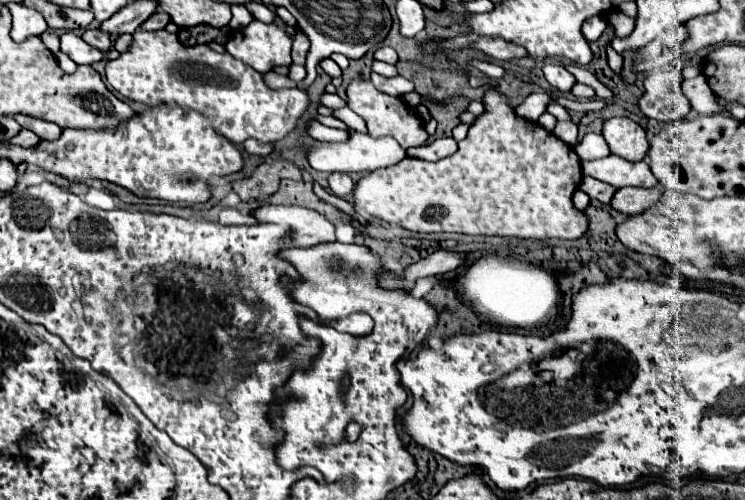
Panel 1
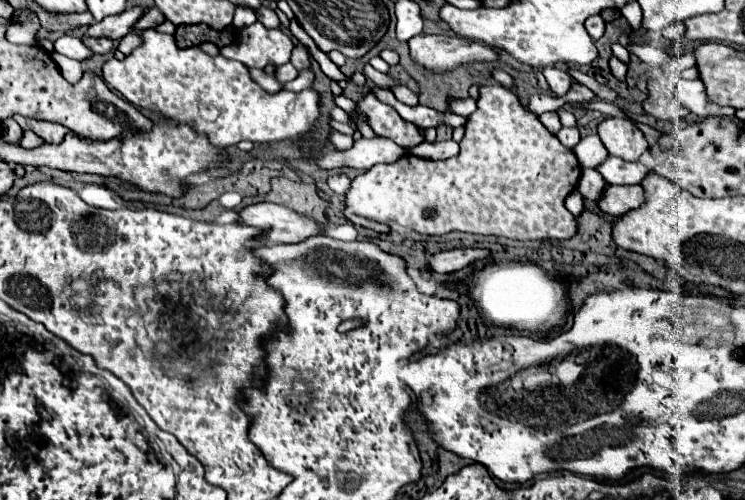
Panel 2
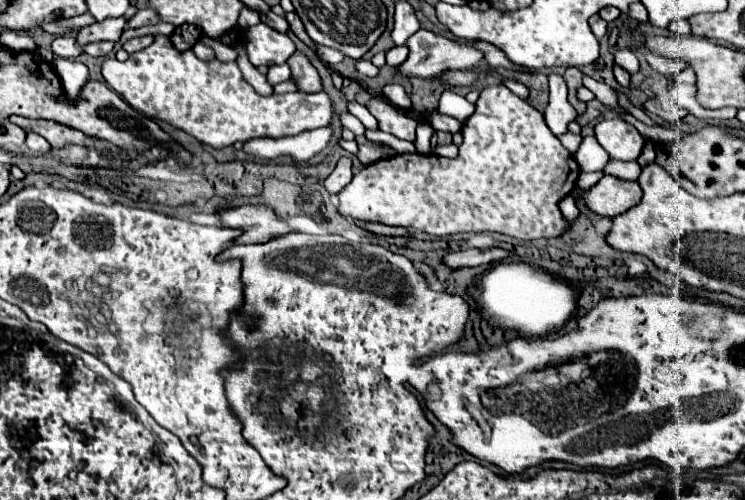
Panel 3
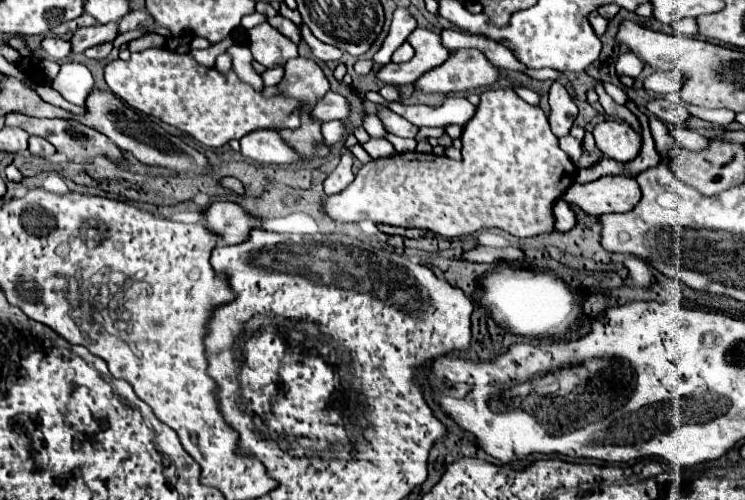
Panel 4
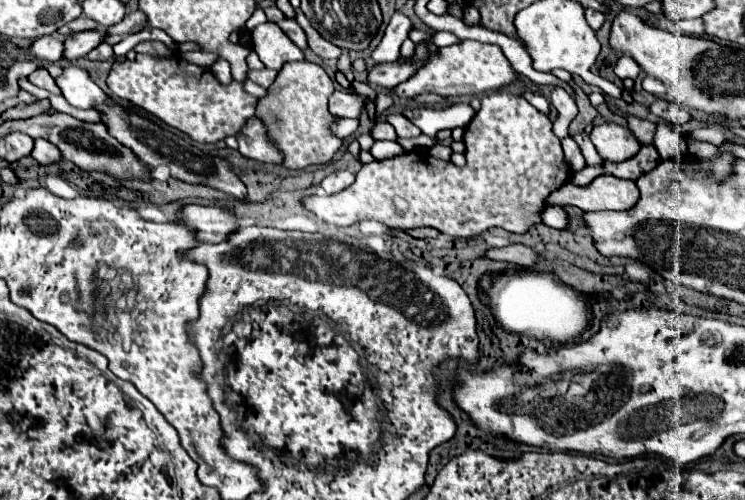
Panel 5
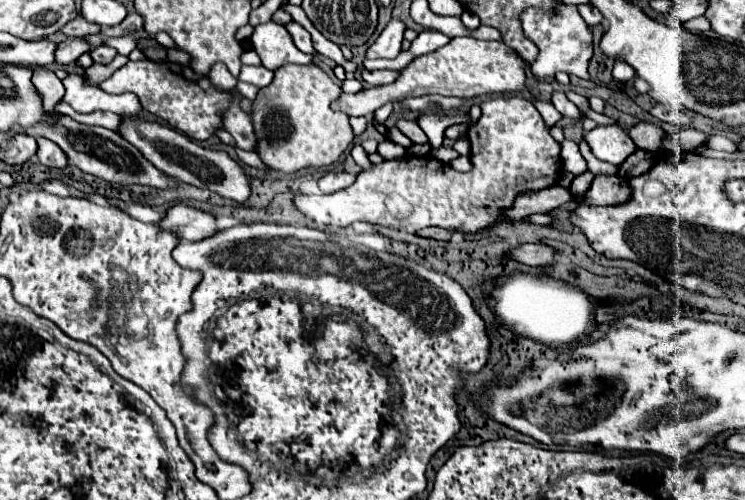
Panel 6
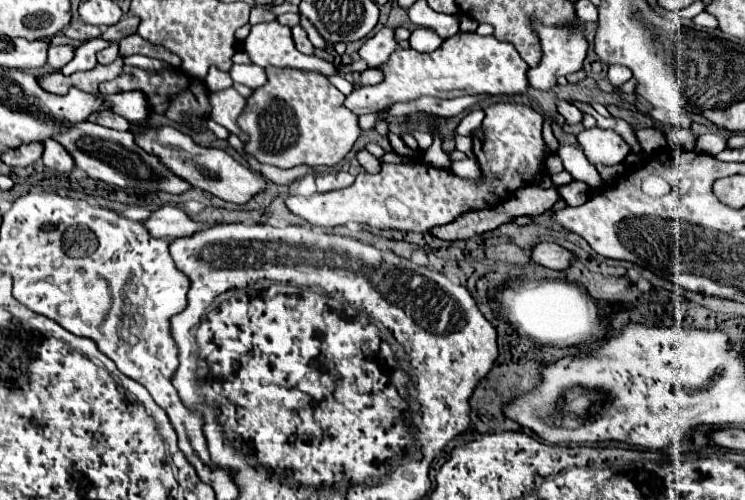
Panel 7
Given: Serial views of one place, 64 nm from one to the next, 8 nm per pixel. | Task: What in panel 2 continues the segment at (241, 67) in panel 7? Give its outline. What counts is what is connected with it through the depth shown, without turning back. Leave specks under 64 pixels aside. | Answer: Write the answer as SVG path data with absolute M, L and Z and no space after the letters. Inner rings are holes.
M284 64L284 66L280 66L280 68L276 70L276 78L278 78L280 82L290 82L290 80L294 80L298 74L300 74L300 72L298 72L292 64Z

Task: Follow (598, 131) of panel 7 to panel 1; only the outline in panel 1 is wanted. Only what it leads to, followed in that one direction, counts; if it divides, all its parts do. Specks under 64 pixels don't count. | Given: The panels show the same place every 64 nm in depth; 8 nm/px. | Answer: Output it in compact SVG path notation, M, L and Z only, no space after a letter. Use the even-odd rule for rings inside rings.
M630 118L606 120L602 134L610 146L610 152L620 158L636 162L648 154L650 144L646 140L646 130Z

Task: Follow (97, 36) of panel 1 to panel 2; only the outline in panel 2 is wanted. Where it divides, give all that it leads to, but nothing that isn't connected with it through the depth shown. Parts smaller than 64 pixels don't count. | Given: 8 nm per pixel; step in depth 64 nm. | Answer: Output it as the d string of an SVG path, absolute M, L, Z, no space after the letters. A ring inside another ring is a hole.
M82 36L82 42L94 52L94 54L106 54L112 50L112 40L110 38L92 38L92 36Z

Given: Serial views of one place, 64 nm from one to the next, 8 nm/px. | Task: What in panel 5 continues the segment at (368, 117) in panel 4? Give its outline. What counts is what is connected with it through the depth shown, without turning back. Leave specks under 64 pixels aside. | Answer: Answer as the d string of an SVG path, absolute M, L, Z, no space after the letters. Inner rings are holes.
M376 120L376 122L372 124L370 136L372 136L374 140L396 141L398 138L396 132L394 132L394 128L392 128L388 122L384 122L384 120Z

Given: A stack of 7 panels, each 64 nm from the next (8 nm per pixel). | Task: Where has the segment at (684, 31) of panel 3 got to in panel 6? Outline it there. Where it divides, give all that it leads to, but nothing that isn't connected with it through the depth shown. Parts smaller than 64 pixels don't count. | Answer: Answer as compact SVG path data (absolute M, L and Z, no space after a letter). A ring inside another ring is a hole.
M700 16L700 18L694 18L694 20L690 20L690 22L684 22L682 28L688 30L688 32L698 34L698 32L706 32L706 30L710 30L710 24L708 24L708 20L706 20L704 16Z

